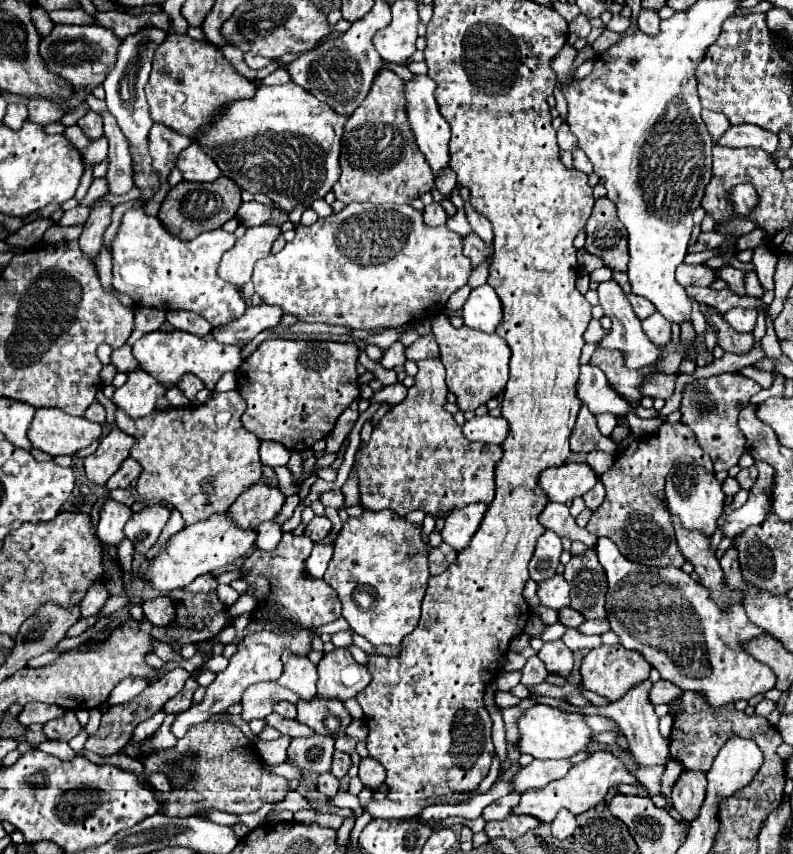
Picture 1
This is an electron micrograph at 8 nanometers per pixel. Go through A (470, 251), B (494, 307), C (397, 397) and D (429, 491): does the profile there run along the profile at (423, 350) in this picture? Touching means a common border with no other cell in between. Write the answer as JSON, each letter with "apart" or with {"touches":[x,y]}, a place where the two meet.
{"A":"apart","B":"apart","C":"apart","D":{"touches":[428,358]}}

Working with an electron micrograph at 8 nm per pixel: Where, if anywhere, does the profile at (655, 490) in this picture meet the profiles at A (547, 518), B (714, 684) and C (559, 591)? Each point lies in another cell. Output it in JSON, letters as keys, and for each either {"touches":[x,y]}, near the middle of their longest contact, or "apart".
{"A":{"touches":[592,532]},"B":{"touches":[632,560]},"C":"apart"}

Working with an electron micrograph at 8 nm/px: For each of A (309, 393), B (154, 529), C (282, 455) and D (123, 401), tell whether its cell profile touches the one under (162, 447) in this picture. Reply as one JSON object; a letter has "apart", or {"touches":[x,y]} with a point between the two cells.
{"A":{"touches":[243,413]},"B":{"touches":[159,503]},"C":{"touches":[258,453]},"D":{"touches":[130,416]}}

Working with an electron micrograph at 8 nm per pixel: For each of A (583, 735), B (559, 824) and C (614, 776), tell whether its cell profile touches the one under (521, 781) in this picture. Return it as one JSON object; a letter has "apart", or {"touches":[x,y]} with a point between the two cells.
{"A":{"touches":[550,759]},"B":"apart","C":{"touches":[549,783]}}

